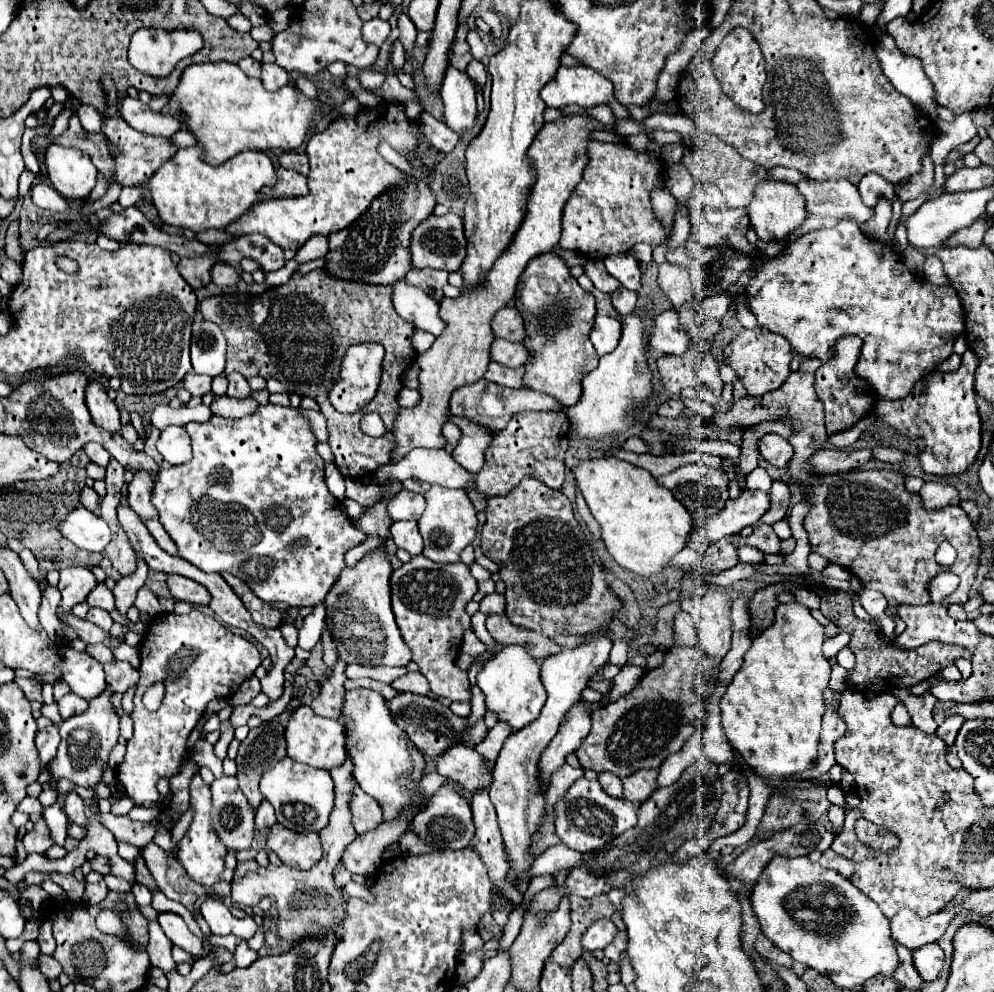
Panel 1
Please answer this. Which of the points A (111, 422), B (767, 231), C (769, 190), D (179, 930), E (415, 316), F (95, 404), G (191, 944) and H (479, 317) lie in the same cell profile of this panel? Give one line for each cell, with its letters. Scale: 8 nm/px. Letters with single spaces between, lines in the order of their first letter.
A F
B C
D G
E
H

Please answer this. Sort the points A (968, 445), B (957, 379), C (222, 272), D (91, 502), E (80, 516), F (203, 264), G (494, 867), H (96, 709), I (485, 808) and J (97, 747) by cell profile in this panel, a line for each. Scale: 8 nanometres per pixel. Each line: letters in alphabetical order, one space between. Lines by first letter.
A B
C
D
E
F
G I
H J

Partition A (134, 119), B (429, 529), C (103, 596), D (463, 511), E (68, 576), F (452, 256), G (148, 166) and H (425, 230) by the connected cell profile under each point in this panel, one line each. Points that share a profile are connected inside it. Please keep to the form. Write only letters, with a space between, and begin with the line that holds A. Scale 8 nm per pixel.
A
B D
C
E
F H
G

